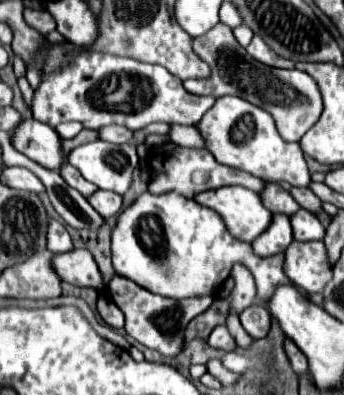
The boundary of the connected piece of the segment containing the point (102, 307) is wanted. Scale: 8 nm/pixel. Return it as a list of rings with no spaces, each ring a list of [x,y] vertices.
[[[106,296],[98,298],[98,314],[102,316],[102,320],[108,326],[112,326],[112,328],[124,328],[124,314],[122,314],[122,310],[114,302],[106,300]]]

